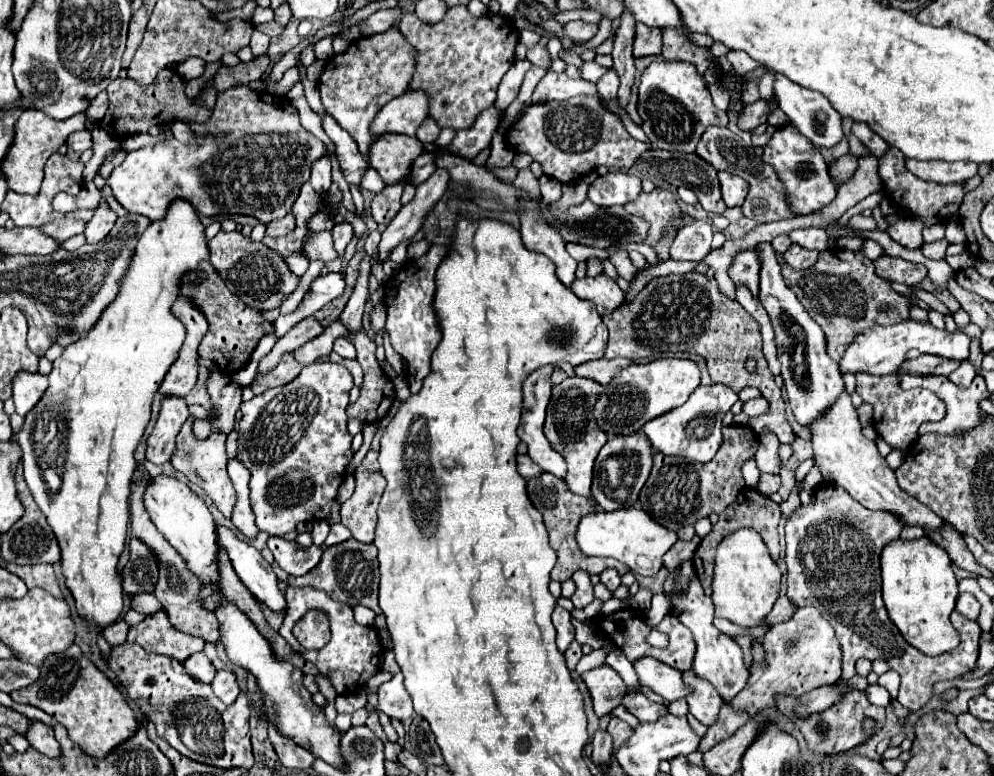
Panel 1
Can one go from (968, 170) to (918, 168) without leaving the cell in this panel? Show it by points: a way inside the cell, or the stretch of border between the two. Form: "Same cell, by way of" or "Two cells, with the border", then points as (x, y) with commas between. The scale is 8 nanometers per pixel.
Same cell, by way of (960, 174)

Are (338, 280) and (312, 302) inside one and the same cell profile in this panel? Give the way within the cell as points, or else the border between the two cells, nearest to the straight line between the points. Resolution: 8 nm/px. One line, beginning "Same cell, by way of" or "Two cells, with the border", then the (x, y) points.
Same cell, by way of (324, 297)

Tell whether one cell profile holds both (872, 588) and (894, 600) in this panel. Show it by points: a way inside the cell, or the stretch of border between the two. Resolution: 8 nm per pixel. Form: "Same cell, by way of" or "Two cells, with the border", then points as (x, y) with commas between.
Two cells, with the border (896, 539), (887, 547), (884, 547), (883, 554), (881, 554), (882, 597), (888, 617), (892, 620), (892, 623), (900, 631), (902, 637), (918, 650)

